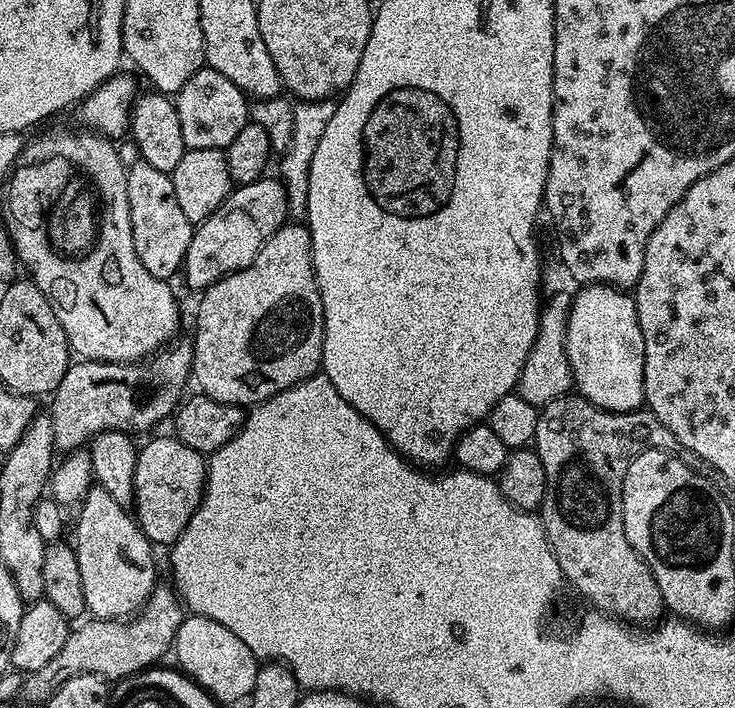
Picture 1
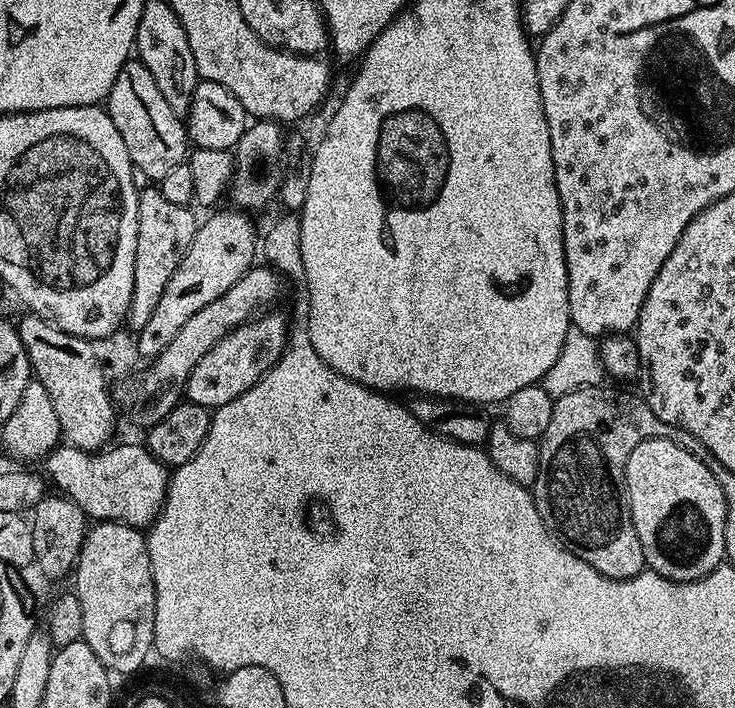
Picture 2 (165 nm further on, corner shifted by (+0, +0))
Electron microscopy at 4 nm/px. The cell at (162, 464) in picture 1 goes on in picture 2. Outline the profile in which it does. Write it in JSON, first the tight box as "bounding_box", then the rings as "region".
{"bounding_box":[42,443,170,530],"region":[[[143,443],[120,444],[99,452],[57,446],[44,457],[42,468],[47,479],[51,483],[53,480],[60,487],[57,489],[75,502],[89,521],[117,520],[131,528],[147,530],[164,509],[170,472]]]}

